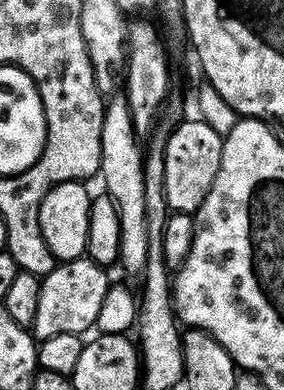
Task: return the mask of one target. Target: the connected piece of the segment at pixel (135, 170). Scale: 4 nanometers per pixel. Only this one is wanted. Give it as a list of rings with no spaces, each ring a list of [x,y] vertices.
[[[123,94],[107,100],[100,134],[99,178],[104,178],[103,190],[116,202],[120,214],[120,257],[119,266],[124,266],[128,275],[143,276],[148,256],[148,218],[144,212],[144,173],[146,162],[140,156],[140,147],[136,144],[138,132],[132,124],[132,111]]]

